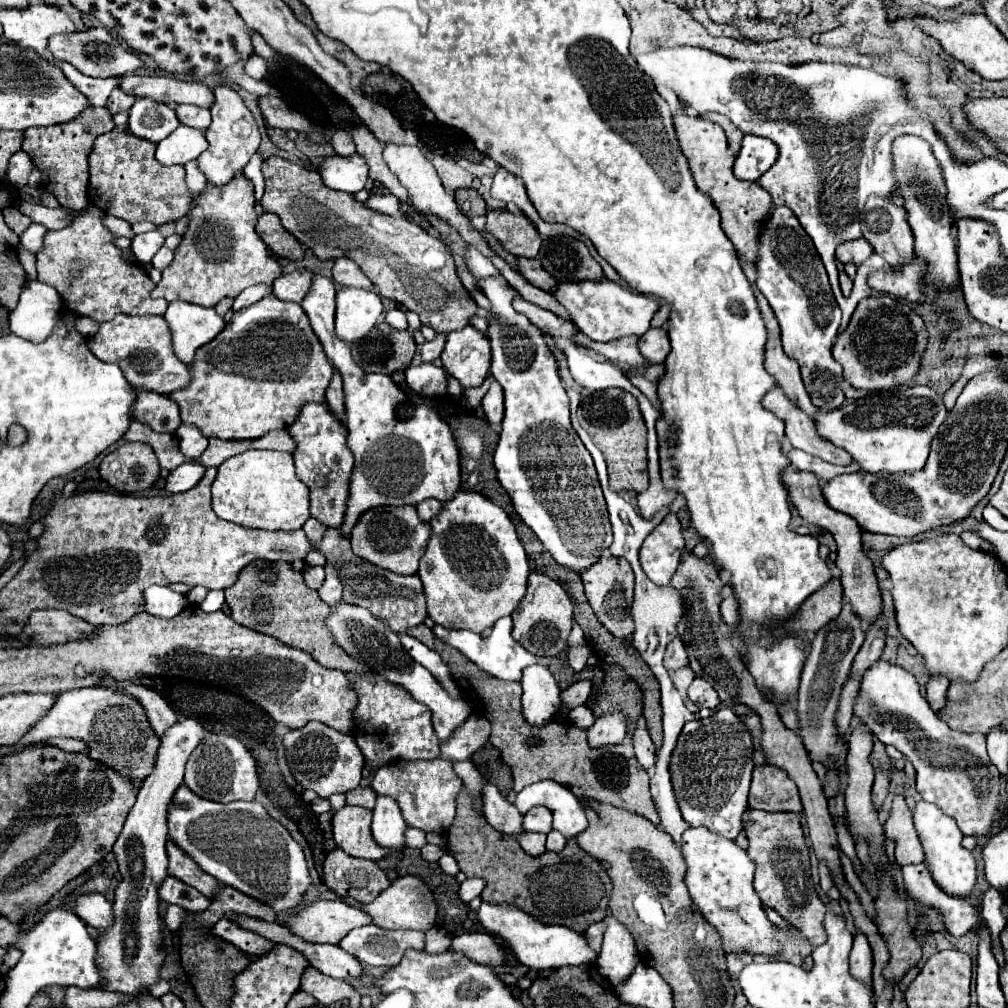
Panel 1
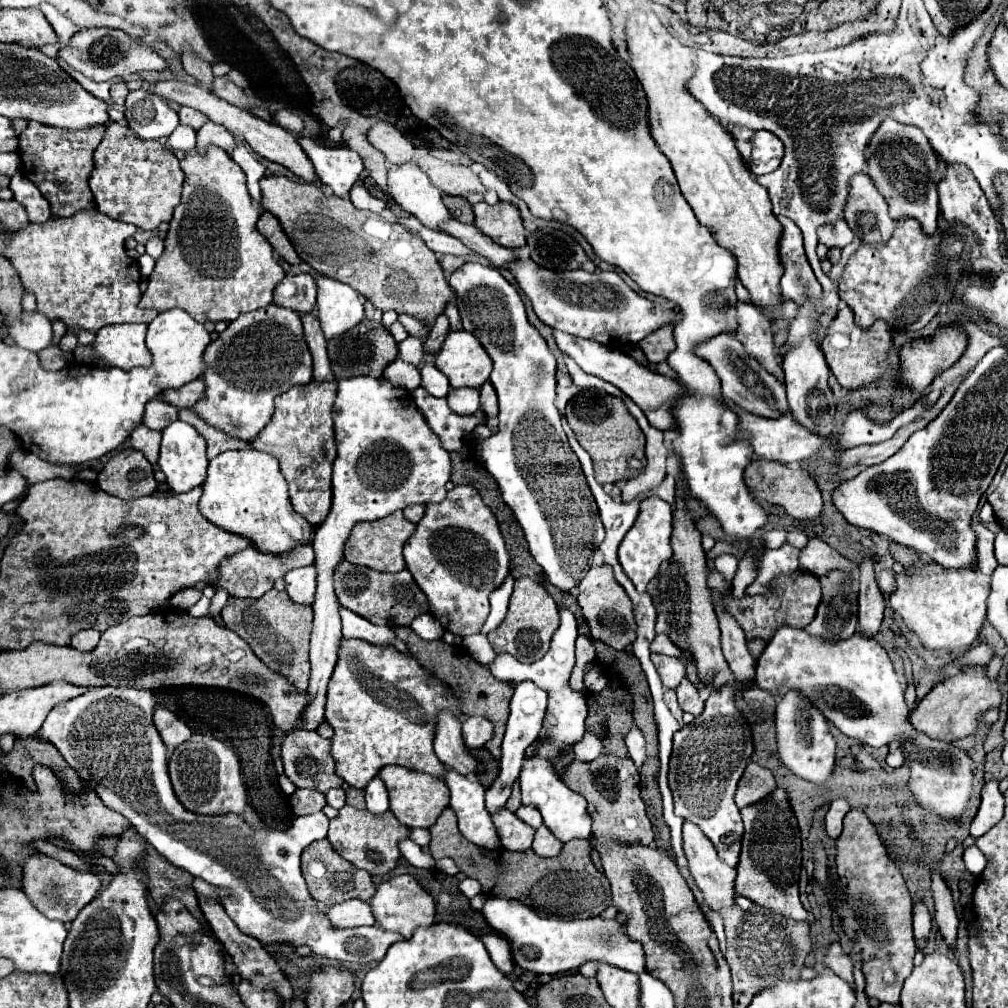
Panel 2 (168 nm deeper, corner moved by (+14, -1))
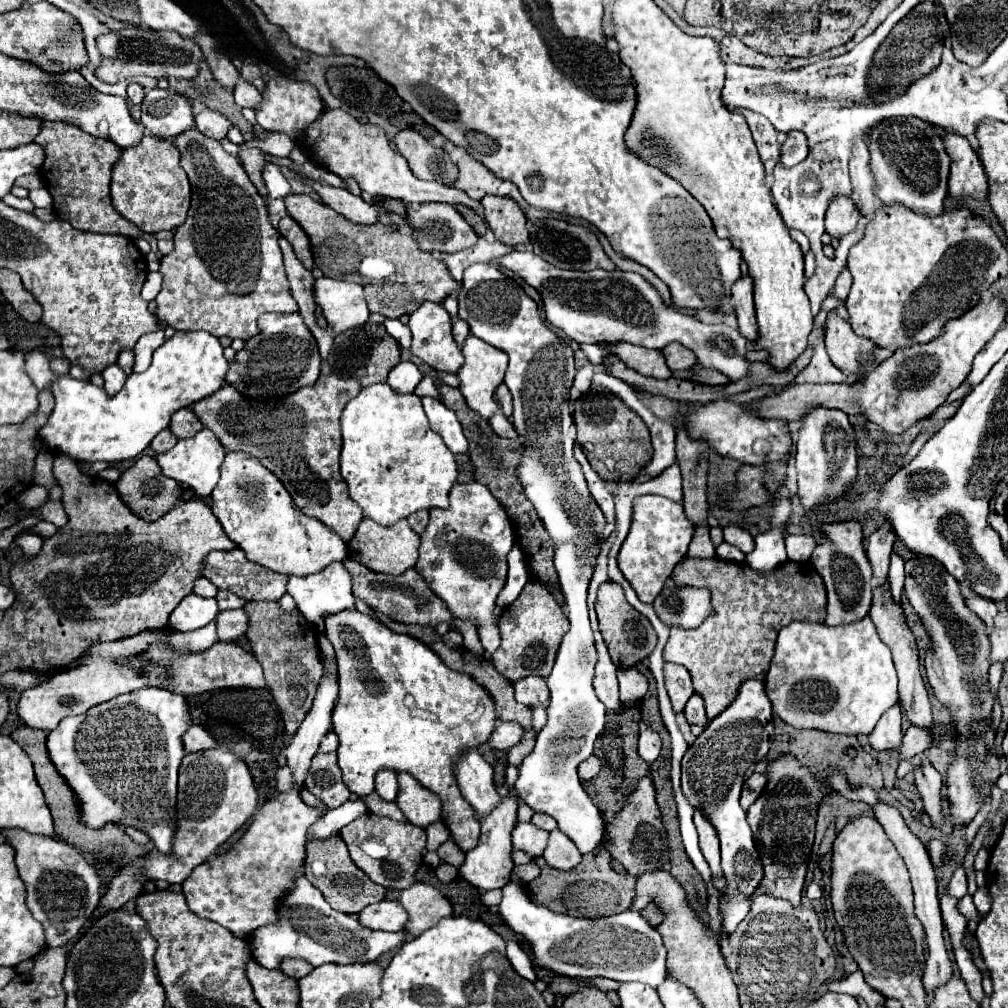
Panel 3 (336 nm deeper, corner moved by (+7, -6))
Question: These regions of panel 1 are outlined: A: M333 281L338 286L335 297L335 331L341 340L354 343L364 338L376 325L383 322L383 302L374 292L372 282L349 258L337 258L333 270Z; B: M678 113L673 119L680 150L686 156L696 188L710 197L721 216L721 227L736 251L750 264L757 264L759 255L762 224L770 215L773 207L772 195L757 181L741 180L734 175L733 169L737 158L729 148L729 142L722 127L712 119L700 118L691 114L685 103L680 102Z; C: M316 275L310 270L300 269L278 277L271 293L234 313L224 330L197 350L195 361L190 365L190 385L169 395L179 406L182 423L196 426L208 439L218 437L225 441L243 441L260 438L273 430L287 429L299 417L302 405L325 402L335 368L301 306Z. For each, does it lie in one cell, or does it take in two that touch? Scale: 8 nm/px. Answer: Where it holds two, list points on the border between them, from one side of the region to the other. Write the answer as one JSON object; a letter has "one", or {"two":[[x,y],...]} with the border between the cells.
{"A":{"two":[[338,286],[356,287],[373,289]]},"B":"one","C":{"two":[[271,293],[284,301],[300,303]]}}

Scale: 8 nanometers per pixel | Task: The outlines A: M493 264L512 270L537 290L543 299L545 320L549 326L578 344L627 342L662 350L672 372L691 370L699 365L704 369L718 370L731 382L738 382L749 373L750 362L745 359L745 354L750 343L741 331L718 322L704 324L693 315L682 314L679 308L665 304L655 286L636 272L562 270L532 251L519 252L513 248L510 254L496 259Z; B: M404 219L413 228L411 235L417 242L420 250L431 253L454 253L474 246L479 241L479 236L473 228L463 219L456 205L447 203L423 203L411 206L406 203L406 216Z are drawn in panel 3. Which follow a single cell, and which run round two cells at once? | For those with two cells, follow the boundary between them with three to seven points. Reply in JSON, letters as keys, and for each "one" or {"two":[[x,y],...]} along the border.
{"A":{"two":[[663,350],[671,342],[681,343],[696,356],[698,364]]},"B":"one"}

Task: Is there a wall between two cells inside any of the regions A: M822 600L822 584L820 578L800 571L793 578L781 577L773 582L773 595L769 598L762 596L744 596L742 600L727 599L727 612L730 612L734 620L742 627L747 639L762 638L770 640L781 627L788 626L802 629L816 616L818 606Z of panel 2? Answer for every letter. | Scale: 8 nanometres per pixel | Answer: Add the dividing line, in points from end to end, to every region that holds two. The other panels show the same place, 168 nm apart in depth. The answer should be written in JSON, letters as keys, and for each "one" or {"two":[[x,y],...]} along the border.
{"A":"one"}

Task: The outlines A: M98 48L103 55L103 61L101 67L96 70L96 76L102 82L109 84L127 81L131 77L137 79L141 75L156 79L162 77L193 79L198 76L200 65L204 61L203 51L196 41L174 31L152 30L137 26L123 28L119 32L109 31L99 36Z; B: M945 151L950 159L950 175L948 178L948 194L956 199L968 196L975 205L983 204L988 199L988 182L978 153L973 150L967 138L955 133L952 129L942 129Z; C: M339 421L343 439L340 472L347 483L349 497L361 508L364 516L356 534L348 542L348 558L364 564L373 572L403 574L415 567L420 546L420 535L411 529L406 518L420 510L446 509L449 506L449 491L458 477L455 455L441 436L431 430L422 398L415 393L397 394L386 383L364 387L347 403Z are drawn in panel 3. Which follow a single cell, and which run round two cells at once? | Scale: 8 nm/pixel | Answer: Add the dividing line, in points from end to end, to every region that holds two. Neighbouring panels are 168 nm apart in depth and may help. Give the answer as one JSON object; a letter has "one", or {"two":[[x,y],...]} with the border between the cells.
{"A":"one","B":"one","C":{"two":[[364,517],[370,517],[381,525],[390,525],[399,519],[405,519]]}}

